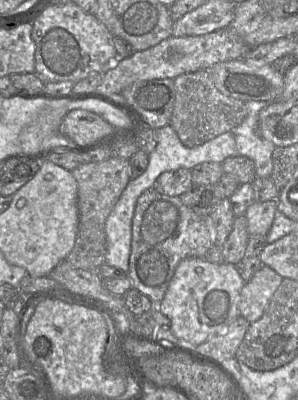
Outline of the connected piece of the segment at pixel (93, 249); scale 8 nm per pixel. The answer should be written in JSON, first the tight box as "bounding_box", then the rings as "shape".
{"bounding_box":[65,156,130,272],"shape":[[[112,156],[105,161],[81,164],[72,174],[78,184],[79,225],[75,245],[65,260],[75,268],[98,272],[107,251],[105,223],[130,181],[130,162]]]}

